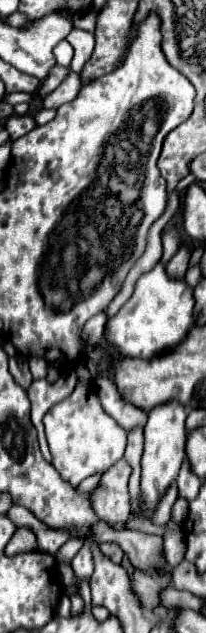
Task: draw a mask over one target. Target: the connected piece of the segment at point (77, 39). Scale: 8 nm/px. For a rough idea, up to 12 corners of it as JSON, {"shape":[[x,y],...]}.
{"shape":[[72,29],[66,41],[74,47],[70,69],[82,71],[94,51],[94,35]]}

